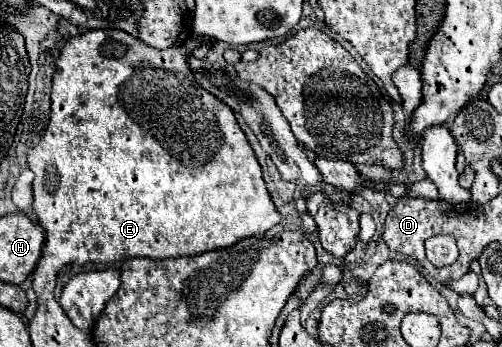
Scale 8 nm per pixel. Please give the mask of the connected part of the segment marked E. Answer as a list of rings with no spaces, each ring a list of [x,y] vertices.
[[[95,29],[87,31],[83,35],[77,35],[69,39],[57,59],[55,75],[53,75],[53,91],[51,91],[51,119],[49,127],[45,131],[45,137],[39,145],[35,145],[29,151],[29,169],[35,173],[33,179],[33,209],[39,217],[41,227],[45,229],[45,249],[43,255],[33,271],[33,287],[37,295],[53,295],[53,287],[57,281],[57,271],[67,263],[121,263],[123,259],[133,257],[151,257],[151,259],[163,259],[163,257],[181,257],[181,255],[201,255],[205,251],[213,249],[225,249],[235,243],[239,243],[243,237],[253,237],[269,231],[273,225],[279,223],[279,213],[275,205],[271,203],[271,197],[265,189],[261,167],[255,159],[255,153],[251,145],[245,139],[245,133],[235,121],[233,111],[223,105],[219,99],[215,99],[211,93],[203,91],[191,79],[191,71],[187,71],[187,55],[199,45],[193,39],[187,39],[187,45],[171,47],[171,49],[155,49],[147,43],[127,35],[125,31],[115,29]]]

